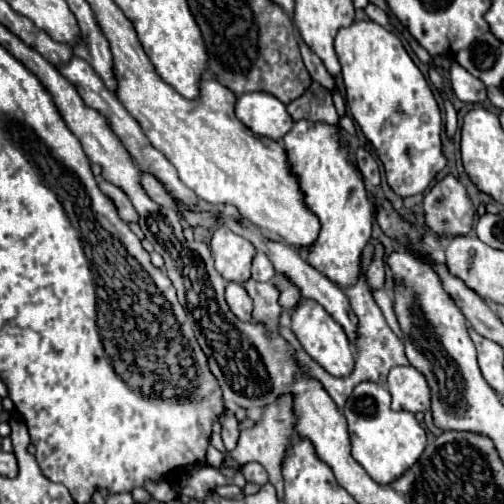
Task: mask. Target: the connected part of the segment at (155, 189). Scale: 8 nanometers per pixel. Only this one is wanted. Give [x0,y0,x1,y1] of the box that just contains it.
[141,172,173,208]

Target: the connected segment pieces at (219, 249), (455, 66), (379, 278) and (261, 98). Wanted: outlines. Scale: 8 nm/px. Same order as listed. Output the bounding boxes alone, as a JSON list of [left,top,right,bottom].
[[211,226,255,282],[449,60,487,102],[365,246,385,290],[235,92,293,142]]

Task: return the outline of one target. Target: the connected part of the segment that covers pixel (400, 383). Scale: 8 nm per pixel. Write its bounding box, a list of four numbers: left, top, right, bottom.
[387,366,429,412]

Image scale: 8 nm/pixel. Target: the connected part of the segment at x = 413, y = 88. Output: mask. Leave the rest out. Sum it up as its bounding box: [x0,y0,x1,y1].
[335,20,447,198]

